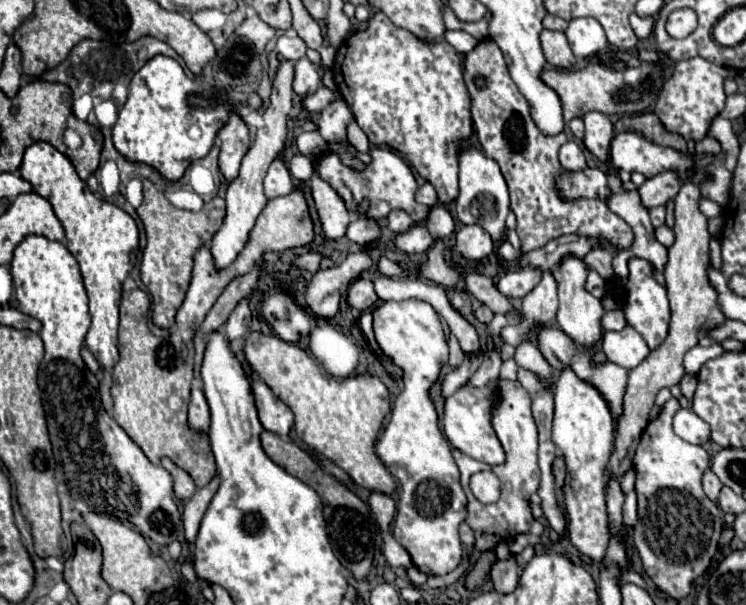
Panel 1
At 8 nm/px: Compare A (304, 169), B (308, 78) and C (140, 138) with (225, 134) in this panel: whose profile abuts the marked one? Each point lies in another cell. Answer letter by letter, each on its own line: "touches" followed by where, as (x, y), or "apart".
A: apart
B: apart
C: touches (226, 121)

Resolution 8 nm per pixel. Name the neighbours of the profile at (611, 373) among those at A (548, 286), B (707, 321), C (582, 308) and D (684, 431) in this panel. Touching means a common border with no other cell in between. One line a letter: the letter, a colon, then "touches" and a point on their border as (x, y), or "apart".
A: touches (540, 323)
B: touches (623, 400)
C: touches (564, 332)
D: apart

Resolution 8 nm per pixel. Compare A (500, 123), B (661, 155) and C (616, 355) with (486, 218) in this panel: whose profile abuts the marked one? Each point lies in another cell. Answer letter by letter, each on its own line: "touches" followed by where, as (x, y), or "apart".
A: touches (500, 170)
B: apart
C: apart

